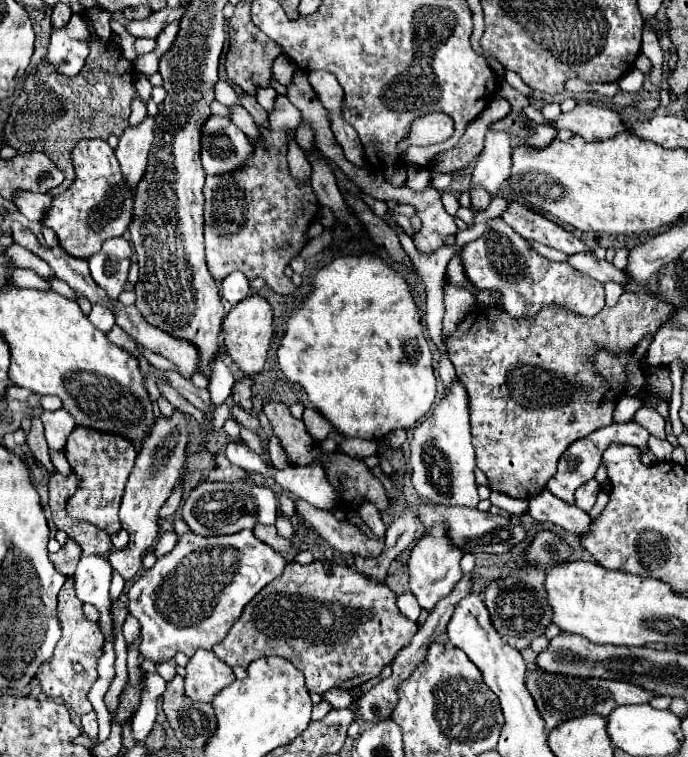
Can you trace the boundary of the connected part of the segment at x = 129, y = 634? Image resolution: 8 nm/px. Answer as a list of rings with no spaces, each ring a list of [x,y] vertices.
[[[127,614],[125,622],[123,622],[123,636],[125,636],[127,646],[131,646],[131,644],[133,644],[133,642],[139,638],[139,634],[141,634],[139,620],[137,620],[137,618],[133,618],[131,614]]]

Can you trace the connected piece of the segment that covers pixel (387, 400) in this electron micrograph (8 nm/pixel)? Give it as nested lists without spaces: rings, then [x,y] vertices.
[[[359,254],[359,256],[341,256],[337,260],[333,260],[331,264],[327,264],[325,268],[321,268],[313,280],[313,290],[309,292],[309,296],[301,302],[299,308],[295,308],[287,320],[287,332],[281,340],[281,346],[277,350],[277,360],[279,360],[279,368],[283,370],[285,378],[297,386],[301,386],[309,398],[309,402],[321,412],[325,414],[345,436],[351,438],[365,438],[365,440],[381,440],[385,438],[389,432],[397,430],[397,428],[409,428],[413,424],[417,424],[419,418],[423,418],[429,408],[433,406],[435,394],[437,394],[437,378],[433,372],[433,356],[431,356],[431,348],[425,340],[423,334],[423,324],[421,324],[421,314],[419,308],[413,300],[409,282],[405,280],[405,276],[391,264],[387,264],[381,256],[377,254]]]

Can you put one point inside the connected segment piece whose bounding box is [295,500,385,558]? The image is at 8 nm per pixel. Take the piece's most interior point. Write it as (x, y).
(342, 536)

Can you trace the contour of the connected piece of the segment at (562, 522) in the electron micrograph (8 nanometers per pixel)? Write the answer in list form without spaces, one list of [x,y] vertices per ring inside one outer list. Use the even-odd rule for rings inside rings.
[[[543,490],[541,494],[529,500],[529,514],[541,524],[543,522],[557,524],[575,536],[583,536],[591,528],[589,514],[575,508],[573,504],[565,504],[561,498],[553,496],[549,490]]]

